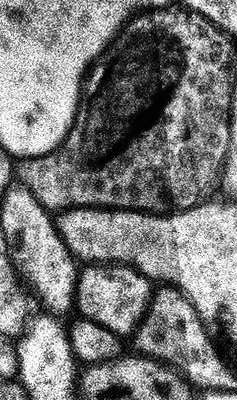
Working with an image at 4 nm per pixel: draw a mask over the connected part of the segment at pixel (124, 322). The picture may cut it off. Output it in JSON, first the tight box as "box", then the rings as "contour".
{"box":[75,266,154,338],"contour":[[[88,266],[79,273],[75,307],[86,320],[106,326],[115,336],[128,338],[141,327],[154,295],[153,281],[127,266]]]}

